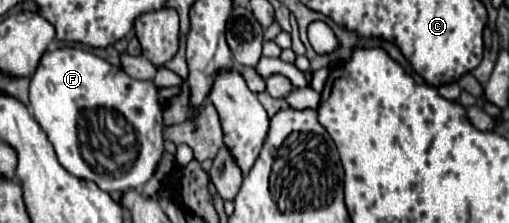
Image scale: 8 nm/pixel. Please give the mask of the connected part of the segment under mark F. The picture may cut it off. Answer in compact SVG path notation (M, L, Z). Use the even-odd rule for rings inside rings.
M61 47L53 51L45 51L39 59L39 65L31 77L29 85L29 101L33 107L33 115L41 129L47 133L51 145L55 147L59 163L73 173L75 177L95 181L103 191L125 191L125 189L141 189L153 175L155 165L163 155L163 113L159 107L159 89L153 81L137 81L131 79L121 67L107 63L105 59L73 47ZM91 107L107 107L121 113L133 127L137 135L137 159L125 169L121 175L113 177L109 173L95 173L79 151L77 127L81 119L81 109Z

